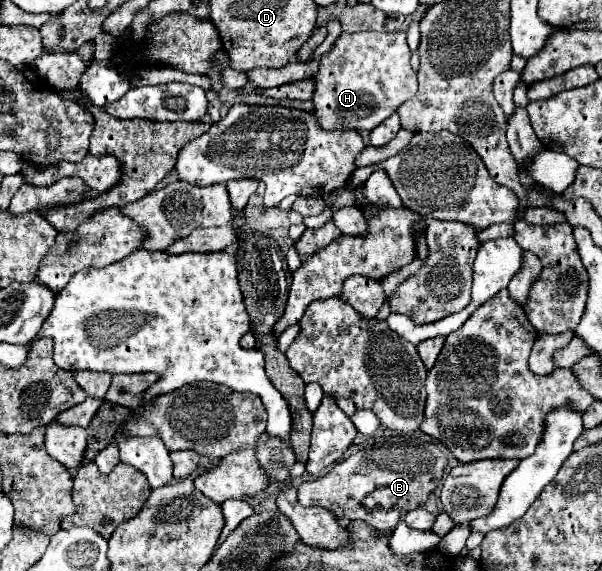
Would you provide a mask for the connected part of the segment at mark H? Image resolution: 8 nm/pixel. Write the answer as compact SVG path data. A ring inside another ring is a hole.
M342 33L334 49L320 57L320 71L314 81L314 115L326 129L372 131L418 91L404 33Z

